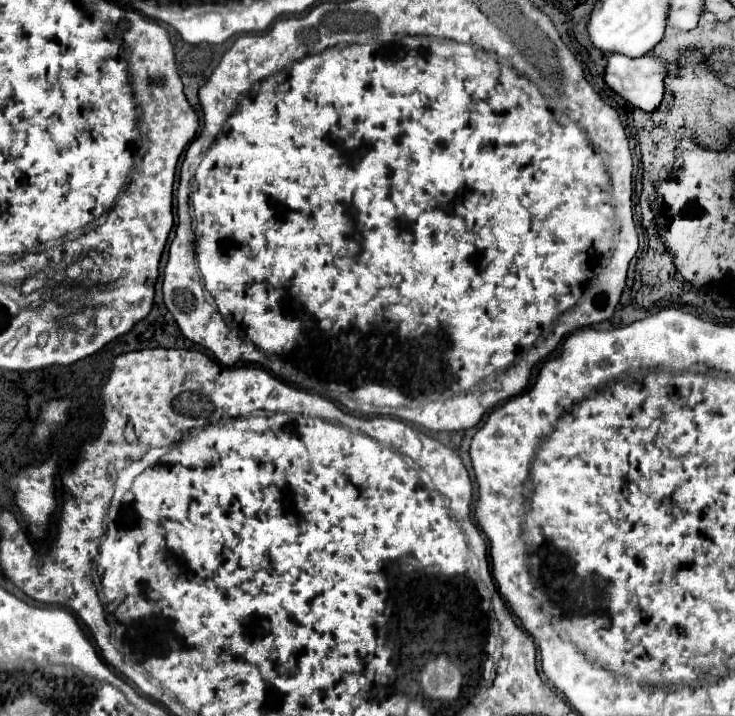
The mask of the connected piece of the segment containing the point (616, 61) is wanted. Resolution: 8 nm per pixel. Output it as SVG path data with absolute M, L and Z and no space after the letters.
M612 54L608 58L606 64L606 72L604 72L604 82L608 84L610 90L614 90L616 94L620 94L628 104L632 104L632 108L638 108L642 112L654 112L662 100L662 92L664 92L664 76L666 76L666 68L664 64L646 54L640 58L628 58L622 54Z

